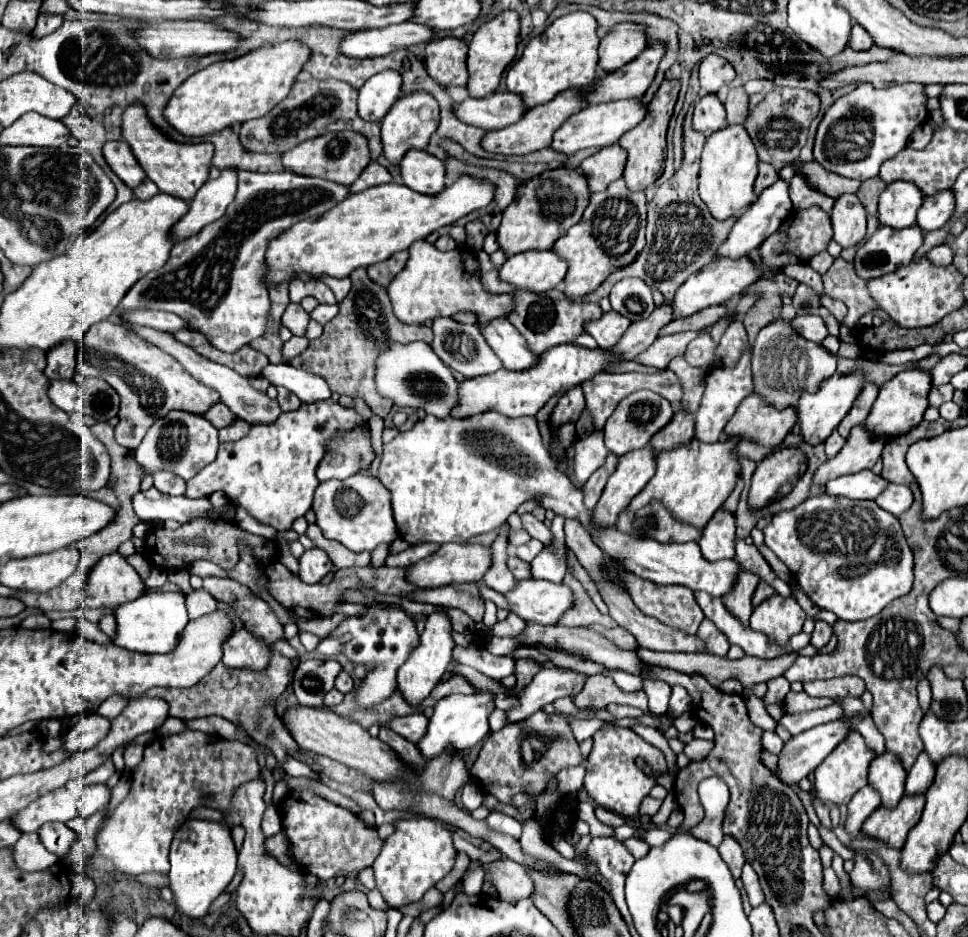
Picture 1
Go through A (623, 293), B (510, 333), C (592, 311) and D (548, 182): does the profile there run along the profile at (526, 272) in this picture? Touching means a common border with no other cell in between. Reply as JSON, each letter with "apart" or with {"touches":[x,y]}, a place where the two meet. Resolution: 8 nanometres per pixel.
{"A":"apart","B":"apart","C":{"touches":[536,292]},"D":{"touches":[529,250]}}

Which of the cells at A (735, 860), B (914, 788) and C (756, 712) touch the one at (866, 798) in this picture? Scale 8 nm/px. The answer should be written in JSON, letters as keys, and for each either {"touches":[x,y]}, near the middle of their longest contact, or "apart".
{"A":"apart","B":"apart","C":"apart"}

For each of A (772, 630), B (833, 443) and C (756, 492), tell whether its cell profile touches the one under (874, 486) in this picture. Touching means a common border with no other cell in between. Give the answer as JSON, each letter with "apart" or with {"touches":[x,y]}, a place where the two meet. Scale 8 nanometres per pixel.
{"A":"apart","B":"apart","C":"apart"}

